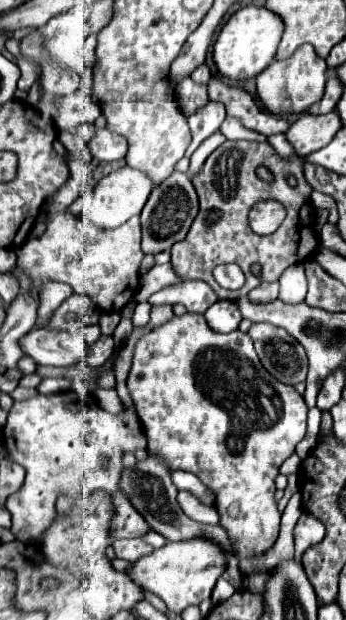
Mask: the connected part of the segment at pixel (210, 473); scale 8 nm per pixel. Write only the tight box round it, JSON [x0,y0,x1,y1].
[127,313,307,559]

